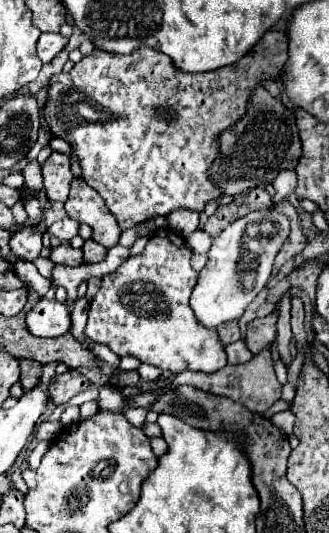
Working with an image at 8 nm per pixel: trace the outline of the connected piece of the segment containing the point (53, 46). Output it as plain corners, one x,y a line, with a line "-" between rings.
42,34
40,40
38,40
38,56
40,56
40,60
44,64
50,62
66,44
68,44
68,38
64,38
62,34

